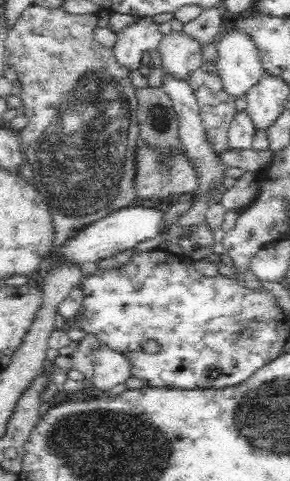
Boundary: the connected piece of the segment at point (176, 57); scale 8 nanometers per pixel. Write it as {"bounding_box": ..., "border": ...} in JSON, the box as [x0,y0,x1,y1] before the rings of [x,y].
{"bounding_box":[158,30,204,81],"border":[[[183,30],[164,35],[158,46],[164,73],[185,81],[189,73],[200,69],[204,62],[200,45]]]}

